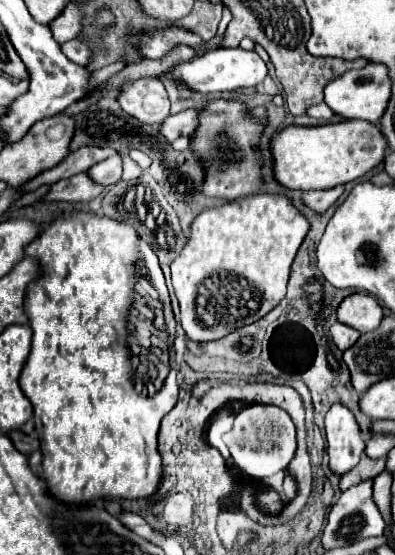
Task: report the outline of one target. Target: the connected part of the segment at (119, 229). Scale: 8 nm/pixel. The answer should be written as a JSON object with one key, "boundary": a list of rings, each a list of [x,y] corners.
{"boundary":[[[72,210],[70,214],[62,214],[62,216],[54,218],[48,224],[48,228],[44,232],[40,232],[36,236],[36,240],[32,240],[26,246],[24,252],[26,252],[26,256],[30,256],[30,258],[34,258],[38,262],[38,278],[28,284],[28,290],[24,294],[24,312],[26,312],[28,320],[30,320],[30,328],[34,332],[34,336],[32,336],[30,356],[28,356],[28,360],[26,360],[24,368],[22,368],[22,374],[20,374],[20,388],[26,394],[26,398],[30,400],[30,404],[34,406],[36,434],[40,438],[42,454],[44,454],[44,462],[42,462],[44,470],[42,470],[40,476],[48,482],[48,488],[52,490],[52,494],[56,498],[60,498],[64,502],[72,502],[72,504],[78,504],[78,502],[94,504],[100,498],[150,498],[156,492],[158,482],[160,482],[160,474],[162,474],[162,460],[160,460],[158,446],[156,446],[156,434],[158,434],[158,428],[160,428],[160,420],[164,418],[164,414],[168,414],[168,410],[174,404],[168,404],[168,402],[162,404],[162,402],[144,400],[134,390],[132,366],[130,366],[130,350],[128,350],[128,344],[126,344],[126,338],[128,338],[126,314],[128,314],[128,308],[130,308],[132,298],[134,298],[134,266],[140,260],[144,260],[144,264],[148,268],[148,278],[150,278],[152,286],[158,290],[160,300],[164,302],[164,314],[166,314],[166,324],[168,324],[170,336],[174,336],[176,322],[174,322],[174,314],[172,314],[172,306],[170,306],[168,288],[164,284],[164,274],[162,274],[162,268],[158,264],[156,254],[150,250],[148,242],[144,242],[140,238],[140,234],[136,234],[136,230],[132,230],[132,226],[128,226],[126,222],[116,222],[114,218],[98,216],[98,214],[90,212],[90,210]]]}

